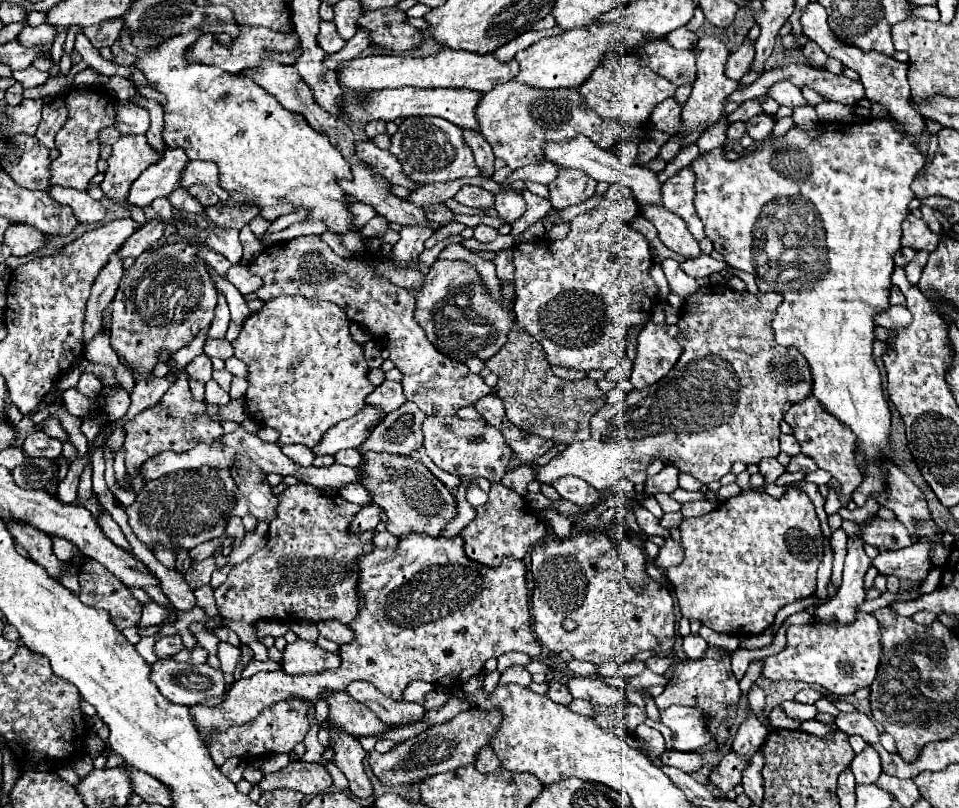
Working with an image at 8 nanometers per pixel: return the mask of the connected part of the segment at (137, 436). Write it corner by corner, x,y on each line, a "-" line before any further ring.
180,372
178,380
168,388
168,392
164,394
160,404
156,404
154,408
146,408
134,420
126,422
126,426
124,426
124,430
126,430
126,442
124,442
126,470
132,476
134,492
142,490
144,482
138,476
138,470
150,456
164,452
164,450
186,452
200,442
210,444
212,440
216,440
224,434
222,424
214,424
204,412
206,412
206,404
192,398
192,394
188,390
188,376
186,376
186,372

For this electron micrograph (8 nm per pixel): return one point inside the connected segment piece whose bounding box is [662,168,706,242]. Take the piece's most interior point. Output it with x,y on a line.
677,193

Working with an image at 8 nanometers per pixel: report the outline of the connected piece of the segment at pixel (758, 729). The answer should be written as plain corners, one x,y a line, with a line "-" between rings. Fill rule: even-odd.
748,712
748,718
740,724
734,742
732,742
732,750
746,756
748,760
752,758
752,754
764,744
766,740
766,726
756,718
754,712

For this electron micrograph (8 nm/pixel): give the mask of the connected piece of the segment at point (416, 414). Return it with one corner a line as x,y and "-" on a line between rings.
414,402
402,404
394,414
388,414
380,426
374,428
370,438
358,446
360,456
366,452
388,452
388,454
406,454
418,452
424,444
420,424
426,418

